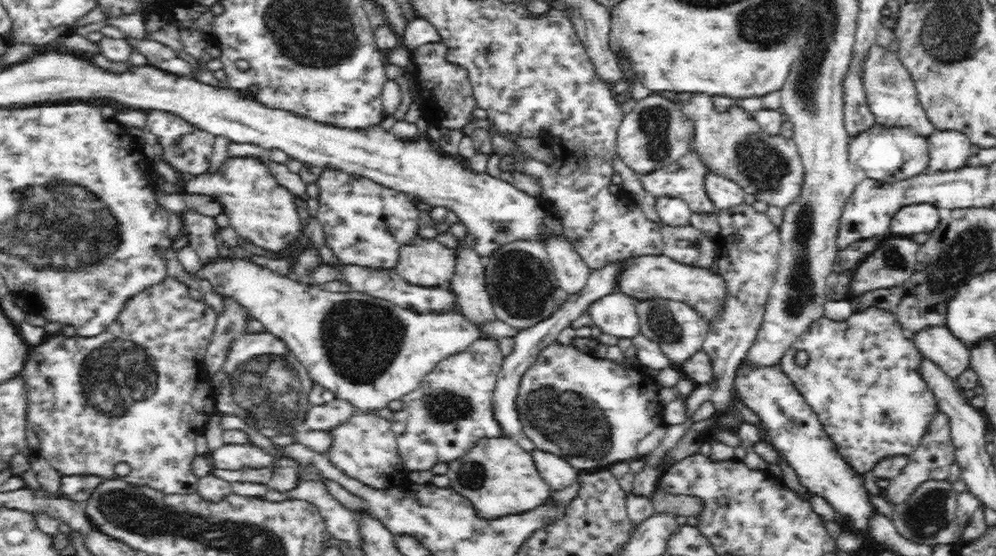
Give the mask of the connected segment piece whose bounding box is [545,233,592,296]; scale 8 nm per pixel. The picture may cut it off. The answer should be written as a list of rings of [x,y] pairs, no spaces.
[[[551,233],[545,247],[556,277],[556,286],[569,296],[580,294],[592,269],[576,254],[564,235],[554,236]]]

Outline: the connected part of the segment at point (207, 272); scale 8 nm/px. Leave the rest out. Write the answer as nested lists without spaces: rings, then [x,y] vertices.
[[[220,258],[213,265],[200,268],[195,276],[209,280],[214,292],[232,296],[243,304],[254,319],[262,322],[266,331],[286,343],[291,356],[294,356],[302,369],[306,369],[312,384],[327,388],[334,393],[336,399],[350,403],[360,412],[383,413],[392,400],[400,400],[416,390],[438,362],[466,350],[482,337],[478,327],[464,320],[460,312],[418,314],[417,311],[398,306],[389,300],[359,291],[327,292],[320,285],[278,275],[246,258]]]

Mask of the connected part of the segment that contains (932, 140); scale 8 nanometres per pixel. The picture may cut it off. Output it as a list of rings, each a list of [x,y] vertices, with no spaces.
[[[936,129],[927,137],[927,144],[930,169],[954,170],[973,156],[969,138],[958,131]]]

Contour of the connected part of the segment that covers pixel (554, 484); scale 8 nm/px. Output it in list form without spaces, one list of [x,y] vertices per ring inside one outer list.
[[[534,449],[531,454],[539,473],[552,491],[564,490],[580,476],[579,469],[557,454],[540,449]]]

